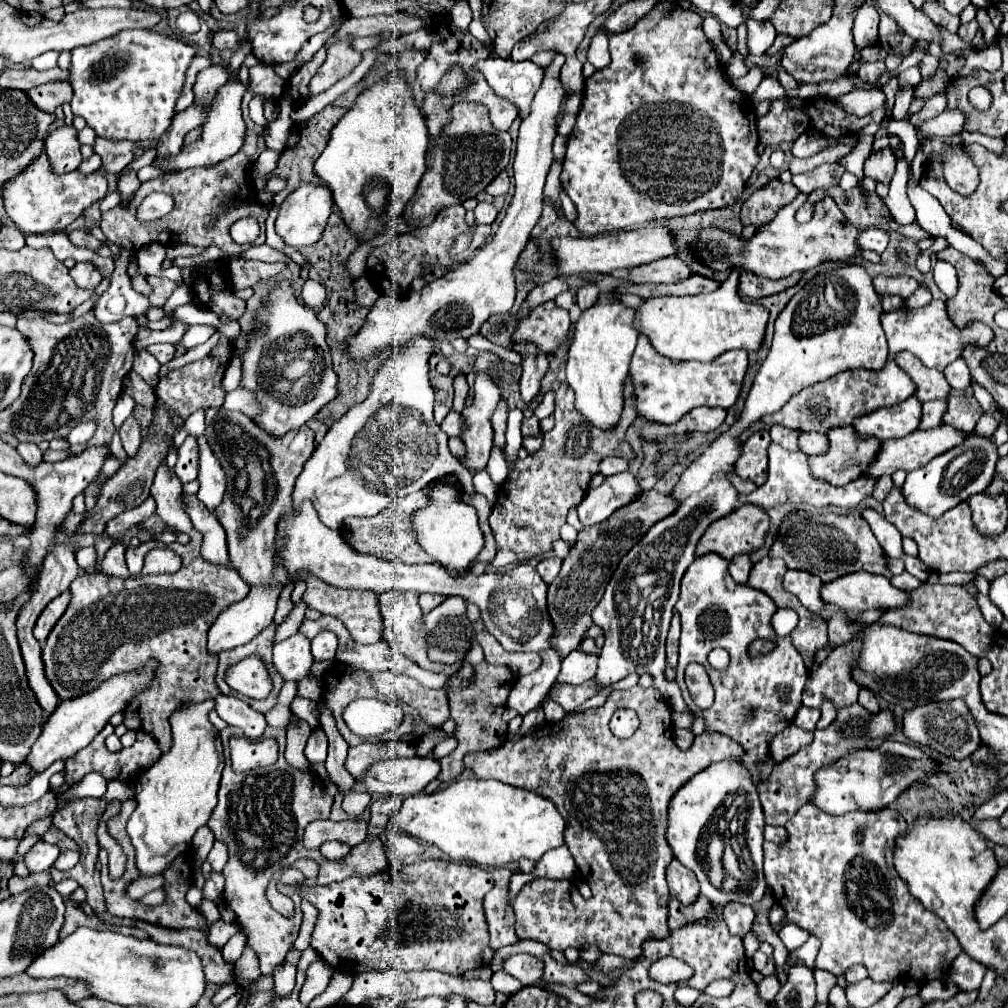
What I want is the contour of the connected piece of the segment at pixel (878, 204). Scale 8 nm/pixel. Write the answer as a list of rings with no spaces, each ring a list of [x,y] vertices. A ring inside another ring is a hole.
[[[839,186],[819,188],[814,190],[808,195],[806,204],[804,204],[804,206],[802,206],[797,211],[795,215],[797,222],[806,223],[810,221],[813,215],[813,205],[826,196],[833,198],[838,207],[843,211],[847,220],[853,226],[856,226],[856,228],[860,228],[860,230],[864,230],[864,228],[872,228],[872,226],[888,226],[890,230],[894,230],[894,232],[900,232],[900,234],[904,234],[904,236],[910,236],[910,238],[918,238],[918,240],[922,240],[922,238],[930,238],[930,236],[928,236],[928,232],[924,232],[924,230],[918,226],[918,222],[912,222],[912,224],[906,224],[906,226],[898,224],[898,222],[894,220],[894,216],[890,214],[888,206],[884,204],[883,200],[878,196],[876,192],[870,192],[866,190],[865,193],[863,193],[859,187],[853,188],[851,192],[843,191]],[[870,196],[872,197],[870,198]],[[845,197],[850,198],[847,200]]]

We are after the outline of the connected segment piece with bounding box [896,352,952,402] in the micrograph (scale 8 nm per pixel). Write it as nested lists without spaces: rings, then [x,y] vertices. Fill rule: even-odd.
[[[908,352],[898,354],[896,356],[896,362],[914,380],[914,384],[916,384],[916,398],[920,402],[948,398],[948,394],[950,394],[952,388],[948,386],[948,380],[944,378],[942,372],[922,366],[922,362],[916,356],[908,354]]]

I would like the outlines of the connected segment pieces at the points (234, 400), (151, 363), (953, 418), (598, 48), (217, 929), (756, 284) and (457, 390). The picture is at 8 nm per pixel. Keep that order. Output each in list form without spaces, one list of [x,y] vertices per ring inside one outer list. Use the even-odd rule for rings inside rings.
[[[236,388],[236,390],[228,392],[224,408],[226,410],[238,410],[252,420],[256,418],[256,414],[260,414],[260,406],[256,406],[256,398],[252,398],[252,392],[248,392],[244,388]]]
[[[146,348],[136,354],[136,358],[134,358],[134,370],[136,370],[148,384],[154,384],[158,368],[160,368],[158,360],[156,360]]]
[[[958,394],[958,396],[948,398],[948,410],[946,410],[942,422],[950,424],[950,426],[954,426],[958,430],[972,432],[982,414],[984,414],[982,406],[974,396]]]
[[[598,26],[596,34],[592,36],[592,42],[590,42],[590,48],[588,48],[588,62],[590,62],[596,70],[608,66],[608,62],[610,62],[610,54],[608,54],[608,36],[604,34],[602,26]]]
[[[218,920],[218,922],[214,922],[212,926],[210,926],[210,932],[208,932],[208,942],[210,942],[210,946],[214,946],[214,948],[222,948],[234,934],[238,934],[240,932],[240,928],[238,928],[238,924],[226,924],[226,922],[222,922],[222,920]]]
[[[742,272],[740,274],[740,286],[738,286],[738,292],[740,296],[744,298],[762,298],[762,296],[772,296],[772,294],[778,294],[794,284],[798,284],[798,280],[804,276],[804,272],[800,274],[792,274],[788,278],[780,278],[780,280],[770,280],[770,278],[756,278],[756,274],[748,274],[748,272]]]
[[[456,374],[454,378],[454,408],[456,410],[464,410],[464,400],[468,396],[468,382],[466,382],[466,376],[464,374]]]

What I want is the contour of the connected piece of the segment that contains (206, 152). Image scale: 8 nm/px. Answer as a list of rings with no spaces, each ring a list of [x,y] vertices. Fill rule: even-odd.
[[[238,80],[238,82],[226,82],[224,86],[220,86],[220,90],[216,92],[216,98],[212,102],[208,120],[202,128],[202,136],[190,144],[184,146],[180,150],[180,154],[172,156],[172,158],[160,158],[160,162],[156,162],[156,168],[170,172],[170,170],[186,170],[186,168],[196,168],[196,166],[214,166],[226,158],[230,158],[232,154],[236,154],[242,148],[244,142],[244,120],[242,120],[242,110],[240,110],[240,102],[242,96],[246,92],[246,86]]]

